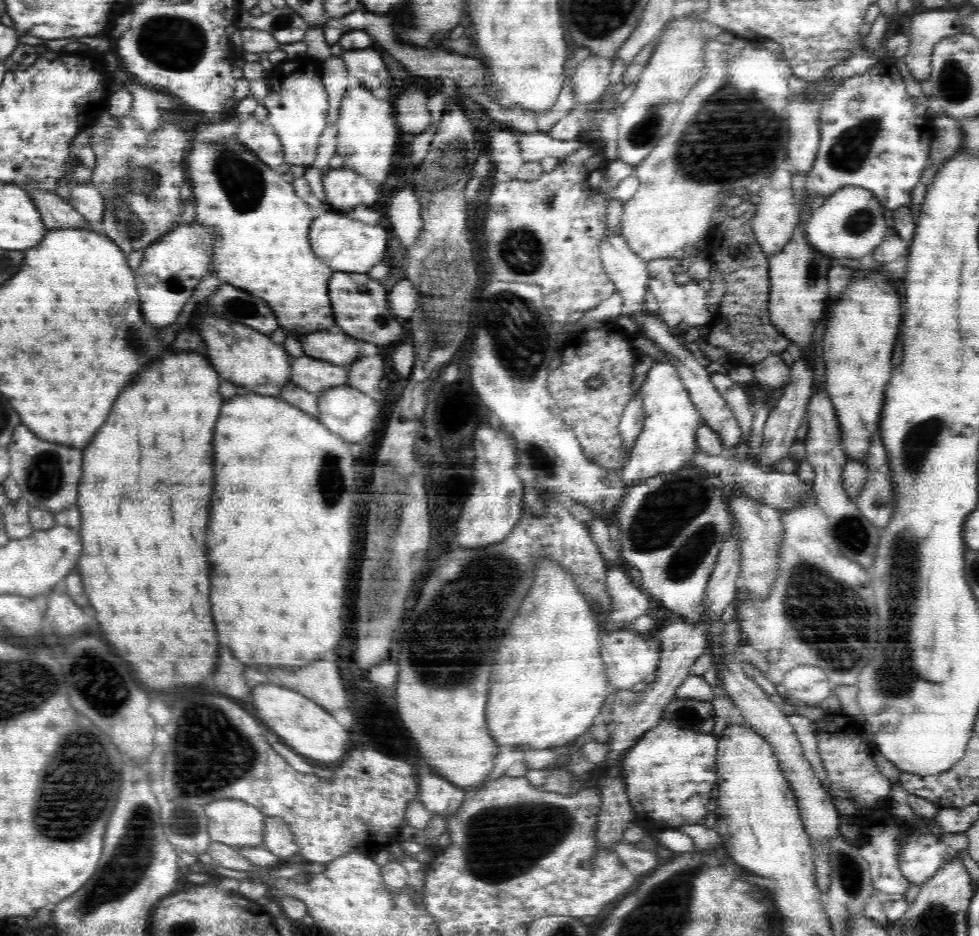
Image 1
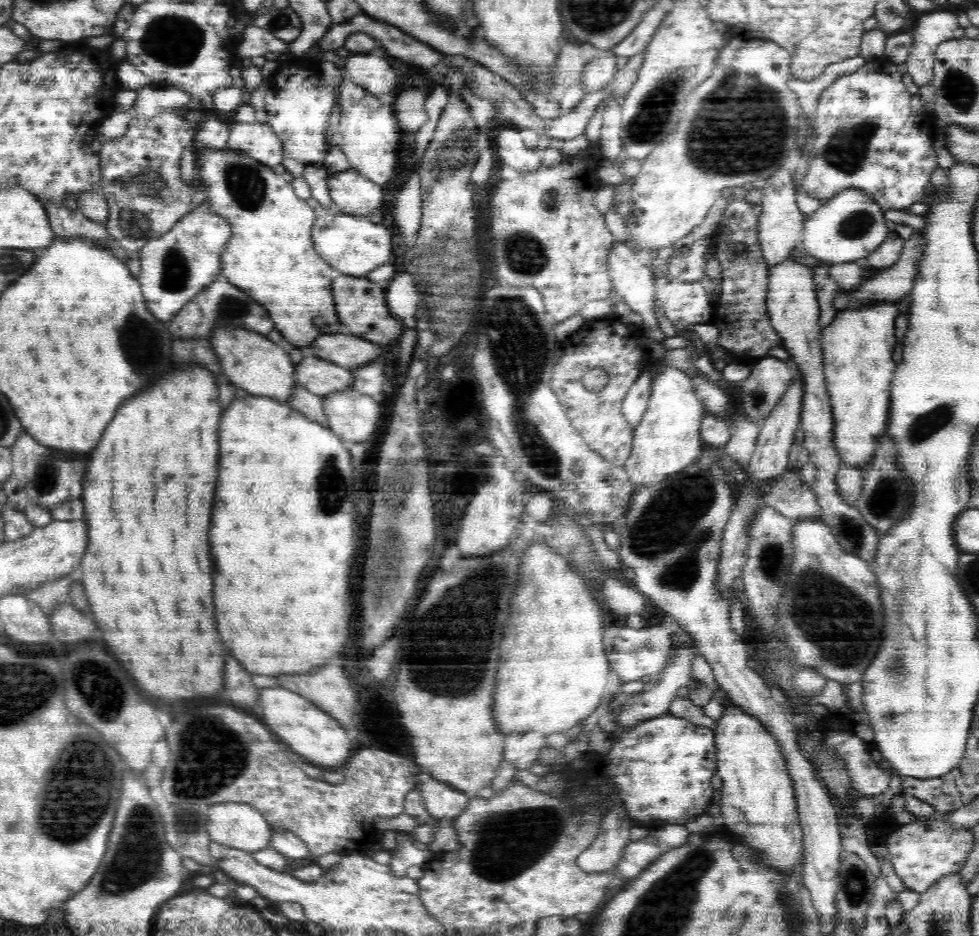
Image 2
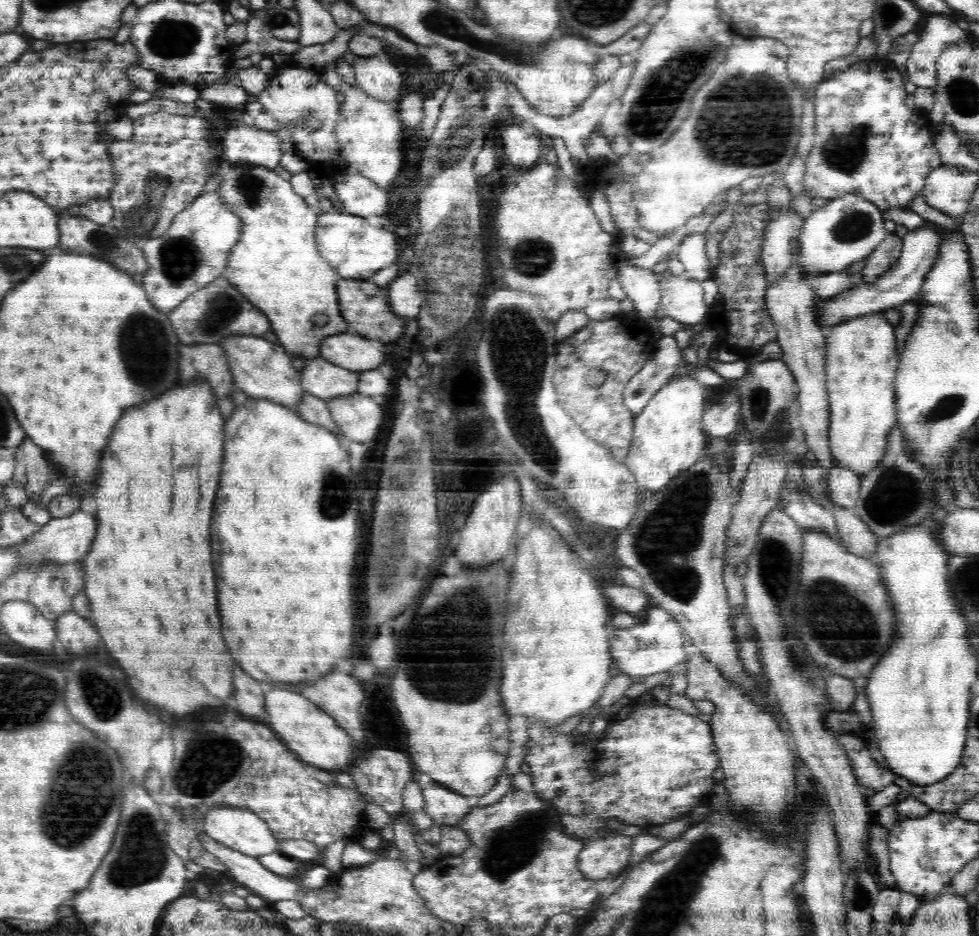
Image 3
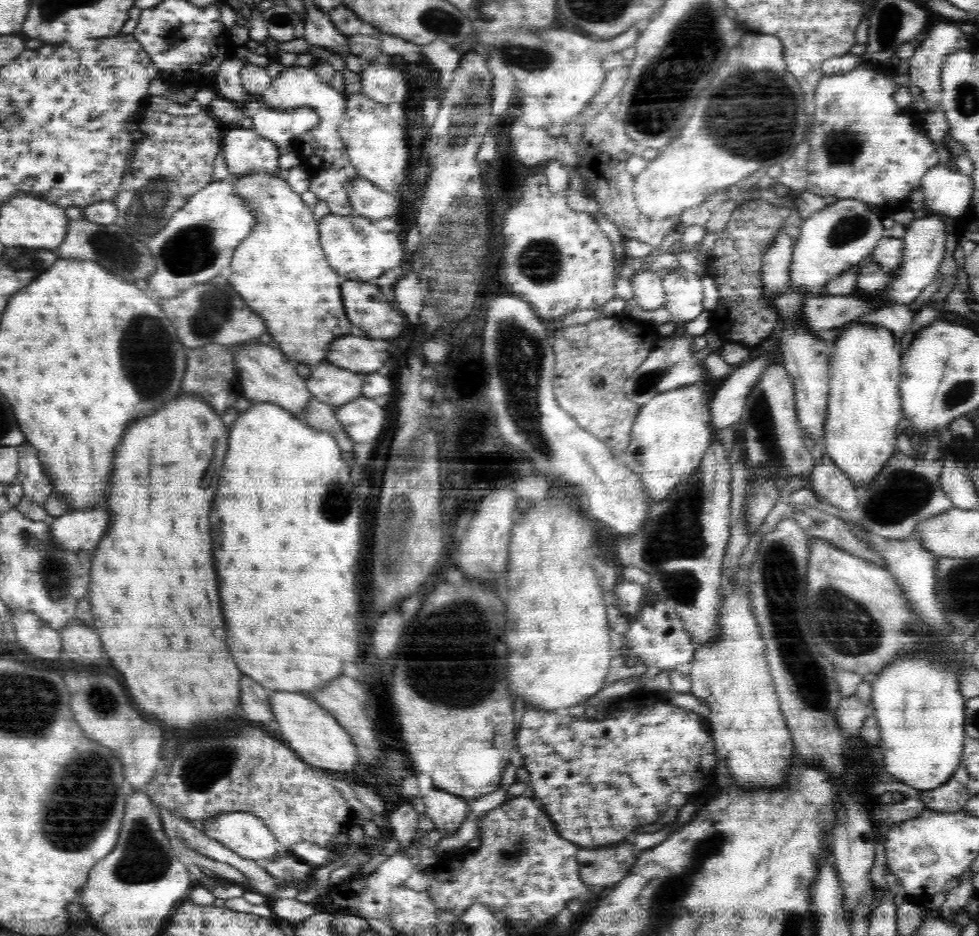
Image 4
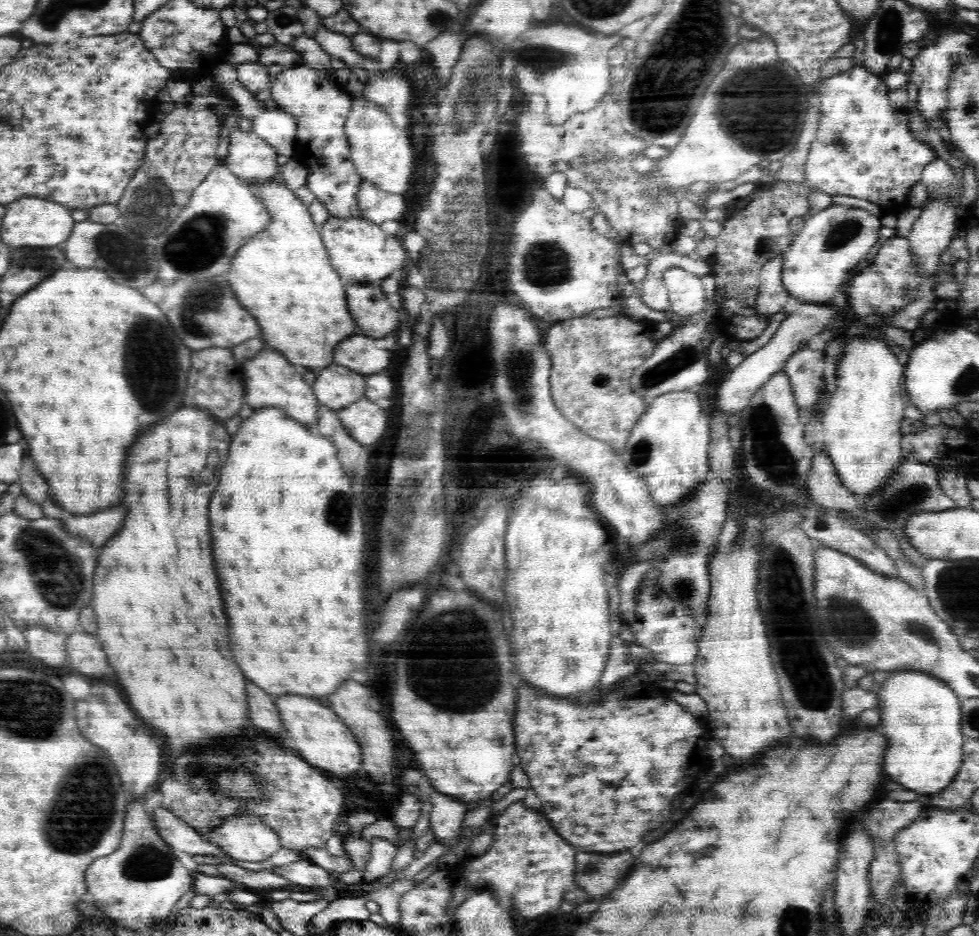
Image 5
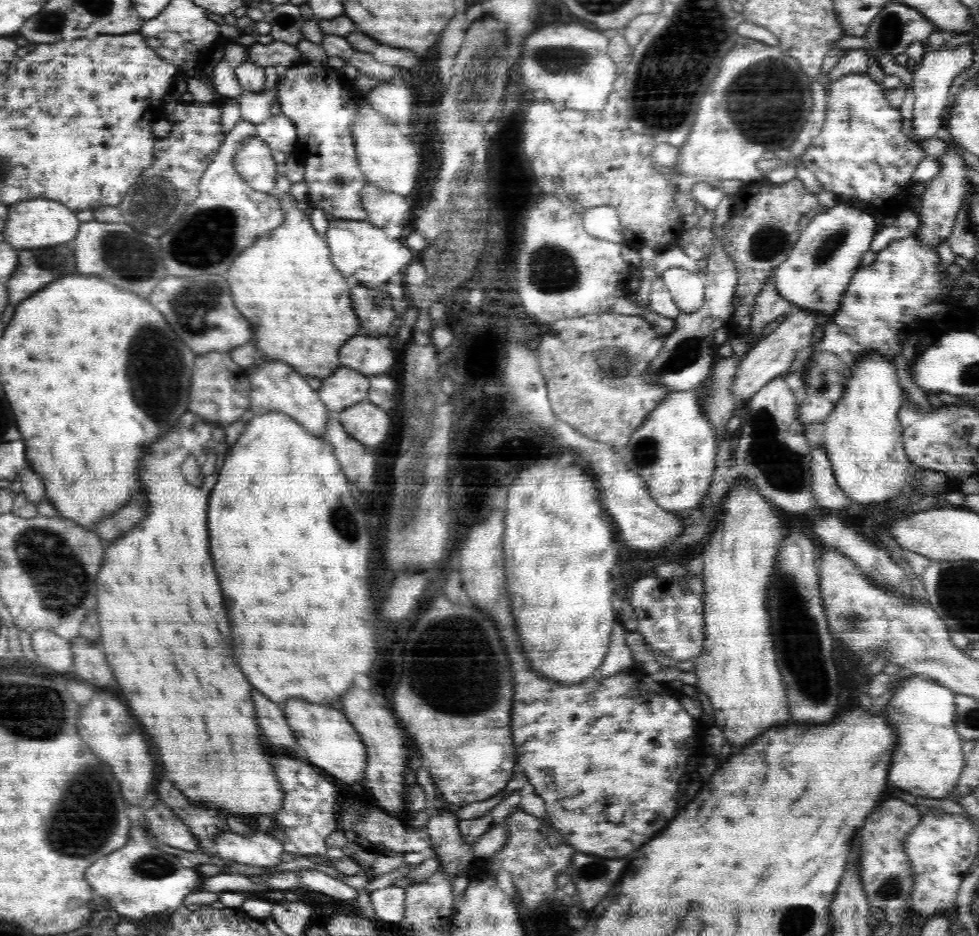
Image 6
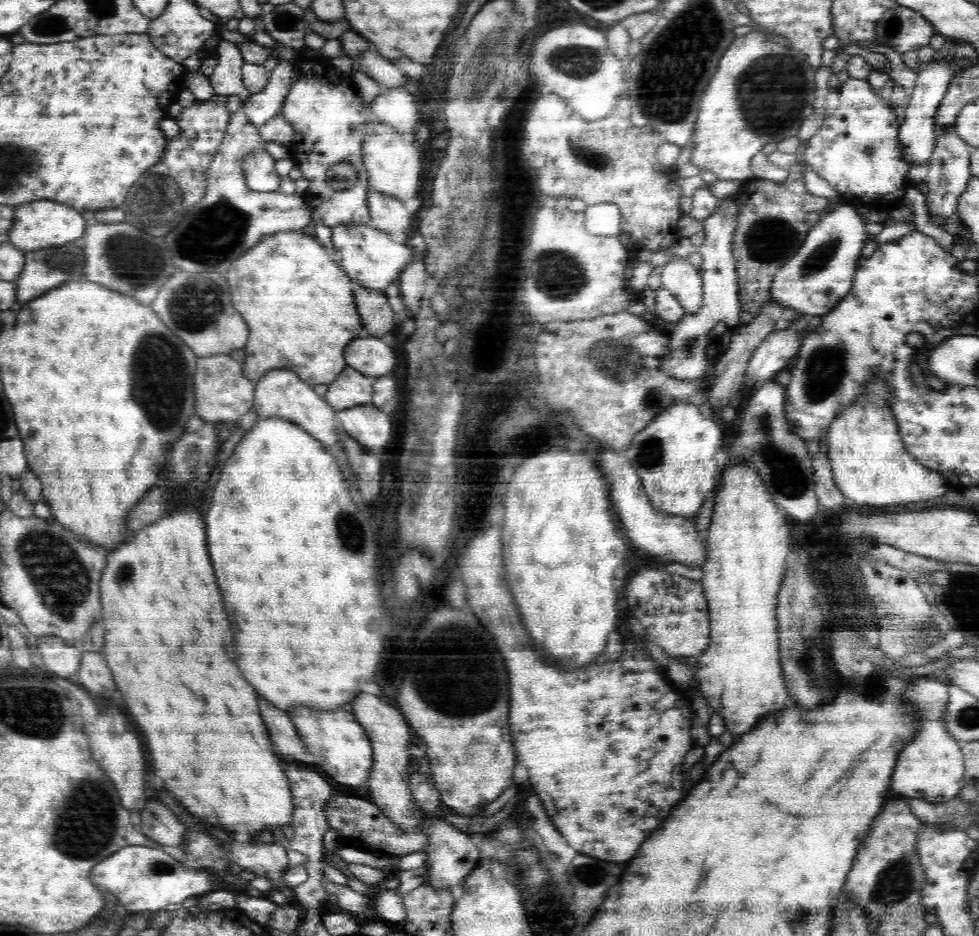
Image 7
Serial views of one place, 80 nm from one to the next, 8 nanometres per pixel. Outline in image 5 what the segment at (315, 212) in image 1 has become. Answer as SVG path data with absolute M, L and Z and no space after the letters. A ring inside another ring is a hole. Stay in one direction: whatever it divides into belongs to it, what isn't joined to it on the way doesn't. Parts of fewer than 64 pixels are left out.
M275 179L260 181L257 185L249 187L261 200L272 220L268 227L254 234L239 247L224 276L232 286L232 291L240 300L240 304L248 308L248 312L258 320L262 328L262 336L268 342L267 348L272 346L270 349L284 354L284 357L301 371L307 369L314 372L321 371L328 364L332 364L332 352L336 344L354 332L356 322L348 312L348 304L344 296L346 286L342 284L342 278L338 278L336 270L328 262L328 251L318 226L310 217L308 207L298 199L293 190Z

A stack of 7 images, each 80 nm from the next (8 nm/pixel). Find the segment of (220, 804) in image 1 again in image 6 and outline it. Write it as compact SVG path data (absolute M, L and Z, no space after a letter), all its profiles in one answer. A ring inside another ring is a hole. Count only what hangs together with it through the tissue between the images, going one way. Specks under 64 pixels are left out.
M267 825L253 827L252 834L243 836L226 828L215 838L216 853L223 859L250 866L282 864L283 843L270 835Z

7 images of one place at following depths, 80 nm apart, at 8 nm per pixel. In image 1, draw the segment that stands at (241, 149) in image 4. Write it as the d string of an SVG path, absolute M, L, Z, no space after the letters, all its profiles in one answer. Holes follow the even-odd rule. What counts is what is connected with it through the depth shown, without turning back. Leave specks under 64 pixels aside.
M251 118L242 121L233 136L270 168L277 170L285 163L280 137L266 120L259 122Z

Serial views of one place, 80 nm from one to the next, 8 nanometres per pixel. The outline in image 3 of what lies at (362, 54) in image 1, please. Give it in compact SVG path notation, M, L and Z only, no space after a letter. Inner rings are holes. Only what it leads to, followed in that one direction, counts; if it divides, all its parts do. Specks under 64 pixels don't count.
M383 56L356 57L352 65L355 86L379 101L398 101L402 96L403 78L400 70Z

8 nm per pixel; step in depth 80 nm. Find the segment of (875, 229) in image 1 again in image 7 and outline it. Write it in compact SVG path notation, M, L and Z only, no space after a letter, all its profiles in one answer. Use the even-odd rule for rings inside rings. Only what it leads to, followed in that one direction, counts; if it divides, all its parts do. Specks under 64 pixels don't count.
M850 203L838 204L836 209L828 210L815 226L810 227L801 248L774 276L771 285L773 300L782 304L783 308L799 311L802 316L828 315L852 290L857 266L863 259L864 242L868 240L866 224L866 218L862 218L857 207Z

